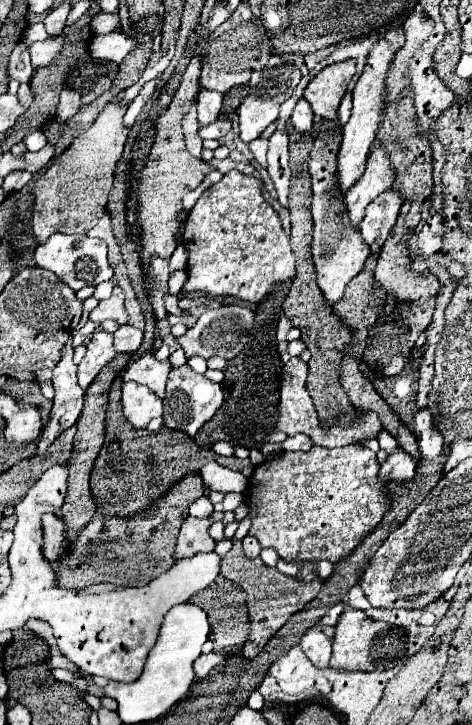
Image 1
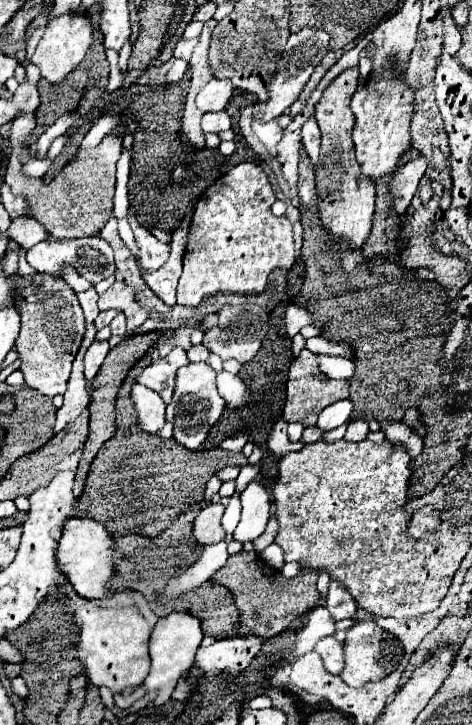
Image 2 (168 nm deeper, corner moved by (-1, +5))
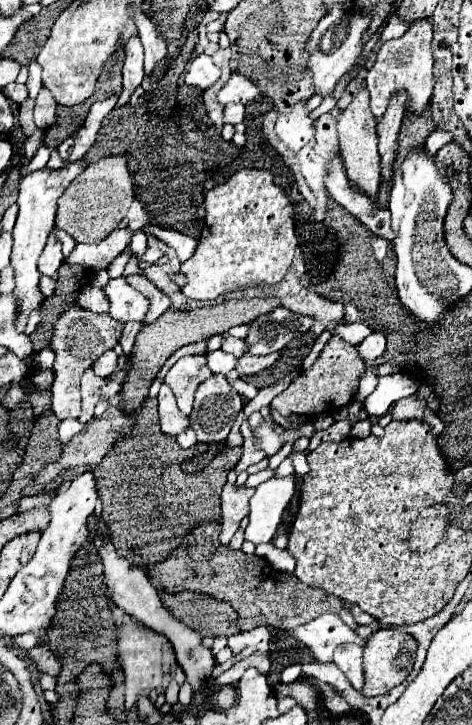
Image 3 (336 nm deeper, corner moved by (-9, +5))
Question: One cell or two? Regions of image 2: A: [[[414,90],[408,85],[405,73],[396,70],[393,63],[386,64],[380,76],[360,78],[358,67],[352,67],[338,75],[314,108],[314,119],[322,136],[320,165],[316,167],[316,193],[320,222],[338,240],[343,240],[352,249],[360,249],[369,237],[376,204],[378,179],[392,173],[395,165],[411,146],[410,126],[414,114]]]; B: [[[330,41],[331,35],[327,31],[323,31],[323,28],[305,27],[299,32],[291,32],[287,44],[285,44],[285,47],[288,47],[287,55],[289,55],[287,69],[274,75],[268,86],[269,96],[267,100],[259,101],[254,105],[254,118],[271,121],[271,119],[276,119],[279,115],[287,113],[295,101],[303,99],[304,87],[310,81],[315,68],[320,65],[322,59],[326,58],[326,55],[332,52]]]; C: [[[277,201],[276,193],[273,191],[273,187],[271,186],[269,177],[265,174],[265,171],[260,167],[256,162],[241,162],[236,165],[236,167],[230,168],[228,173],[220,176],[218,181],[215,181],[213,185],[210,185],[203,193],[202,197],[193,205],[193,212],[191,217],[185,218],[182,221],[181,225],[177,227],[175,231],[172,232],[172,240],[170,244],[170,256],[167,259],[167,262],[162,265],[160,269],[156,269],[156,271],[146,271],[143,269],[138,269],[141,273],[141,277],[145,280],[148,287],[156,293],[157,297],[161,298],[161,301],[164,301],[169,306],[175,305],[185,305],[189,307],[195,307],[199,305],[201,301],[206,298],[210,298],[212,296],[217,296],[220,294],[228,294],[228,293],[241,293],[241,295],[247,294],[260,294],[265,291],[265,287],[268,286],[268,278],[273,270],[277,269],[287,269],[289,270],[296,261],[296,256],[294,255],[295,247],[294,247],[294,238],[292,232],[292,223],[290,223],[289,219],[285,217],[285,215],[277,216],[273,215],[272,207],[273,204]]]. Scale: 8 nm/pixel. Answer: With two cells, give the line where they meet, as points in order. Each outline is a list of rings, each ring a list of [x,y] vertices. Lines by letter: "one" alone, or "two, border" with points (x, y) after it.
A: two, border (360, 78), (349, 104), (355, 117), (351, 140), (361, 171), (376, 183)
B: one
C: two, border (191, 217), (187, 242), (183, 252), (181, 274), (175, 291), (176, 302)

